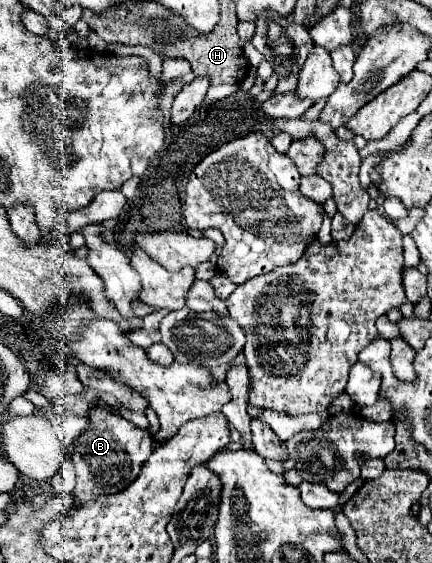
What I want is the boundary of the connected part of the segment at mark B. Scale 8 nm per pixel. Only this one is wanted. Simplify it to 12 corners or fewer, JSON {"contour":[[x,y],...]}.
{"contour":[[96,406],[74,444],[76,502],[136,480],[154,436]]}

